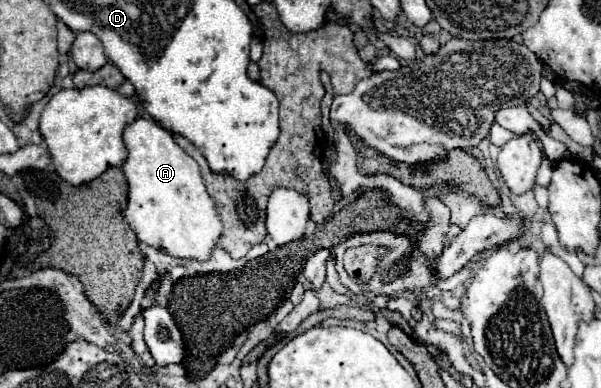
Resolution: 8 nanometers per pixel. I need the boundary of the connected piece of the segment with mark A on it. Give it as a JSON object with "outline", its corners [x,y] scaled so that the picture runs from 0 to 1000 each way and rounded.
{"outline":[[[226,304],[206,335],[206,366],[213,381],[213,412],[203,438],[216,479],[206,552],[226,613],[290,665],[343,675],[369,608],[369,572],[356,510],[343,495],[326,412],[313,402],[286,361],[286,345],[256,309]]]}

